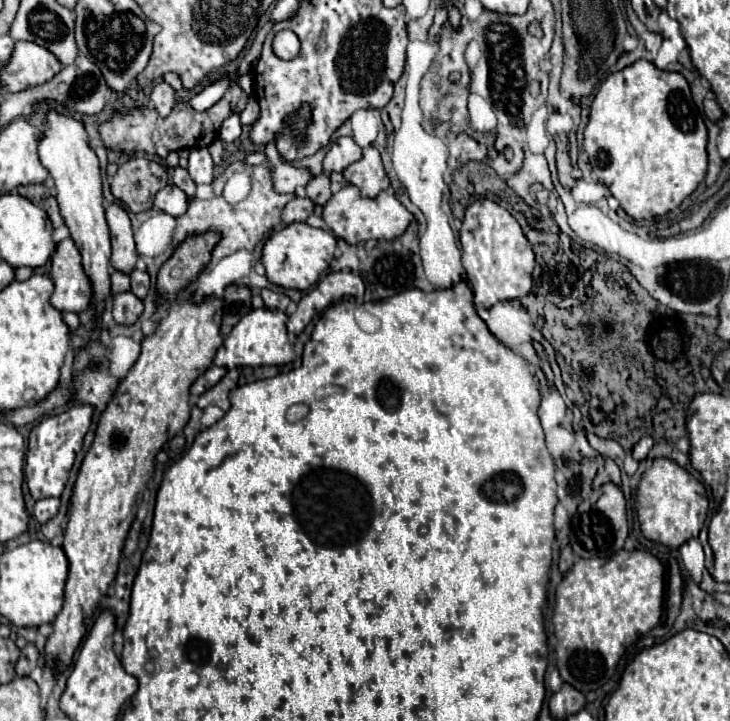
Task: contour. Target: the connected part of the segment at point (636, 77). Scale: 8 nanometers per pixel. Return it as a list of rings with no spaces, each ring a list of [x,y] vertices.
[[[646,59],[608,75],[590,107],[590,119],[584,129],[584,149],[598,179],[620,201],[622,209],[636,221],[668,213],[688,197],[706,177],[706,125],[702,113],[696,109],[690,87],[680,73],[662,71]]]

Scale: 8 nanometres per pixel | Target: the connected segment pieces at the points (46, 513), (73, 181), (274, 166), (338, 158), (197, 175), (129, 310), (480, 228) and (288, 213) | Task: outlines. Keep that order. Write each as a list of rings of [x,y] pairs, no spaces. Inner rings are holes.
[[[46,497],[46,499],[36,501],[32,515],[34,515],[34,519],[38,523],[46,523],[48,519],[52,519],[58,513],[58,507],[60,507],[60,499],[58,497]]]
[[[48,109],[46,113],[46,129],[38,141],[38,153],[42,165],[48,169],[54,179],[56,199],[60,205],[60,213],[64,217],[66,227],[70,229],[70,237],[76,243],[82,265],[90,283],[94,287],[94,299],[98,301],[98,311],[102,311],[106,297],[110,297],[110,229],[104,217],[102,207],[102,179],[100,179],[100,161],[94,149],[88,143],[88,133],[80,121],[68,117],[56,109]]]
[[[274,143],[266,145],[266,159],[268,159],[272,185],[274,185],[276,193],[294,193],[294,189],[298,185],[306,185],[312,177],[308,169],[300,169],[300,167],[294,167],[294,165],[286,163],[280,157],[280,153],[276,151]]]
[[[340,137],[324,157],[324,173],[344,171],[350,163],[362,157],[362,149],[354,143],[352,137]]]
[[[192,149],[190,151],[190,165],[188,173],[194,183],[210,183],[214,179],[214,163],[208,149]]]
[[[122,291],[112,295],[112,313],[116,323],[130,325],[142,315],[144,303],[132,293],[132,291]]]
[[[490,199],[474,201],[464,215],[460,229],[462,263],[466,271],[466,283],[474,293],[476,309],[488,309],[502,299],[520,299],[530,293],[534,253],[524,237],[518,221],[498,203]]]
[[[294,197],[286,203],[282,219],[284,223],[294,223],[294,221],[306,221],[306,217],[314,211],[314,203],[308,197]]]

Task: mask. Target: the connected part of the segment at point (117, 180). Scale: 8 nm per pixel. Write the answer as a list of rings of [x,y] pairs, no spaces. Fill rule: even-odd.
[[[132,157],[120,165],[110,187],[118,201],[130,211],[140,213],[152,209],[154,195],[168,185],[168,171],[146,157]]]

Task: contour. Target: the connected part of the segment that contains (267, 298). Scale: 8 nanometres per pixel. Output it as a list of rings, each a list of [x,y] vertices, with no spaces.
[[[260,289],[260,297],[264,299],[264,305],[268,309],[280,309],[280,311],[284,311],[288,307],[288,303],[290,303],[290,299],[286,295],[274,293],[270,289]]]

